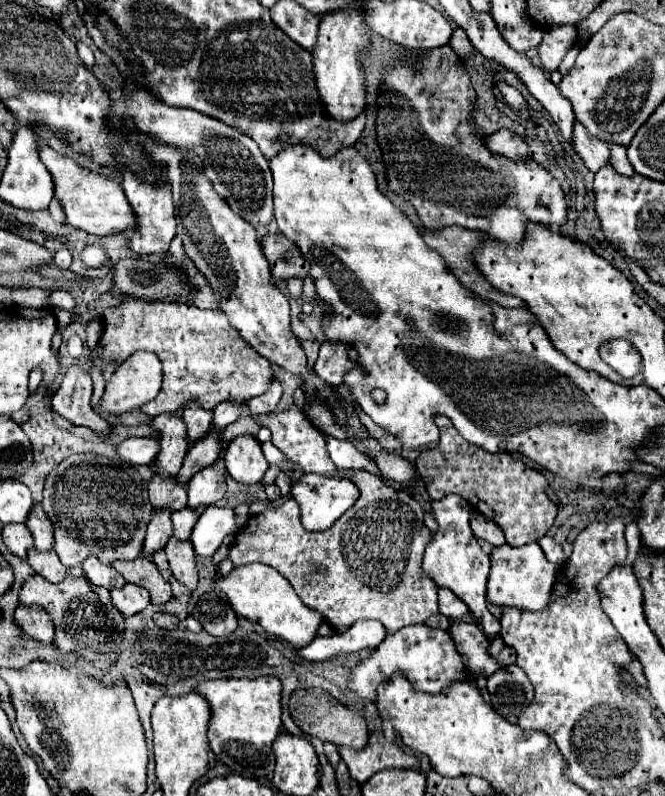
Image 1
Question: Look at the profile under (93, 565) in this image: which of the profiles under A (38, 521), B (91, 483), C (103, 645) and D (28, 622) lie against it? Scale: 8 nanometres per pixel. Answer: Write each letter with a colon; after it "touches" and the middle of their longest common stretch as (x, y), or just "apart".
A: apart
B: touches (95, 556)
C: touches (95, 585)
D: apart

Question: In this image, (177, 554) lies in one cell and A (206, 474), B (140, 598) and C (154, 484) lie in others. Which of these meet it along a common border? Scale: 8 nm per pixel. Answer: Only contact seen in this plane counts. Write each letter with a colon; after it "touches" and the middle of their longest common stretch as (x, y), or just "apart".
A: apart
B: apart
C: apart

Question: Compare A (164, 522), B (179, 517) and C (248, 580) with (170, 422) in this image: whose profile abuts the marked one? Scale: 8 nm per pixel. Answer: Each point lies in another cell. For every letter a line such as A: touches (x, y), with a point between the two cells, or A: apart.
A: apart
B: apart
C: apart

